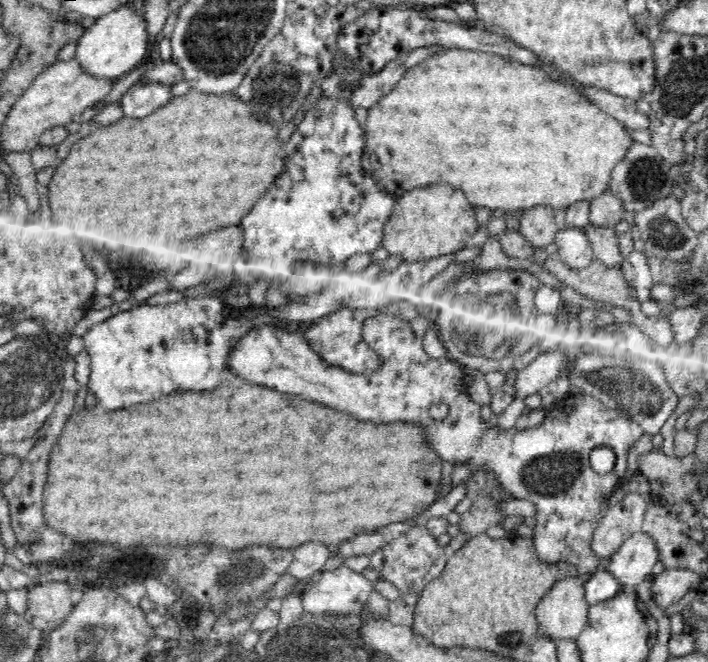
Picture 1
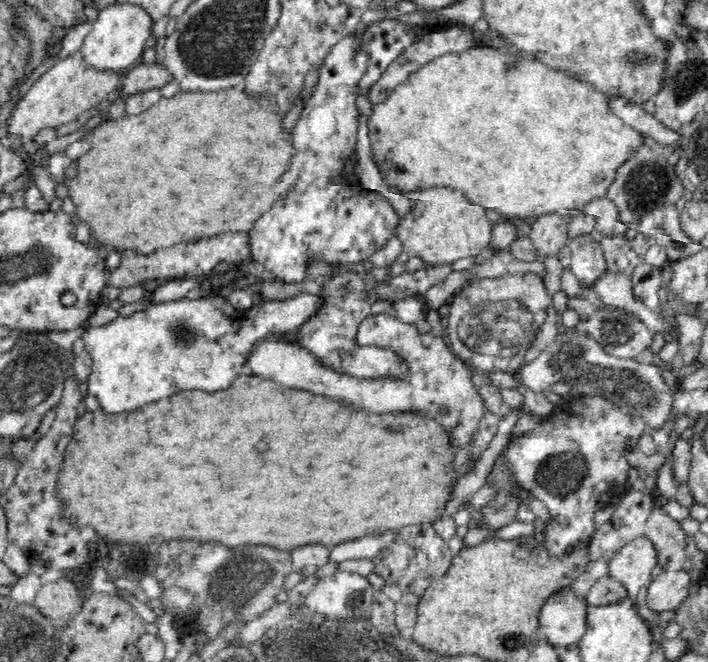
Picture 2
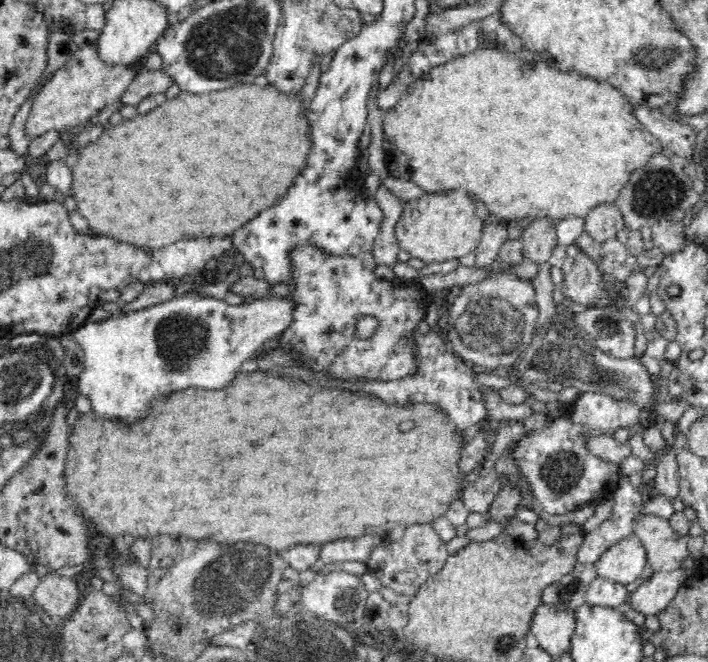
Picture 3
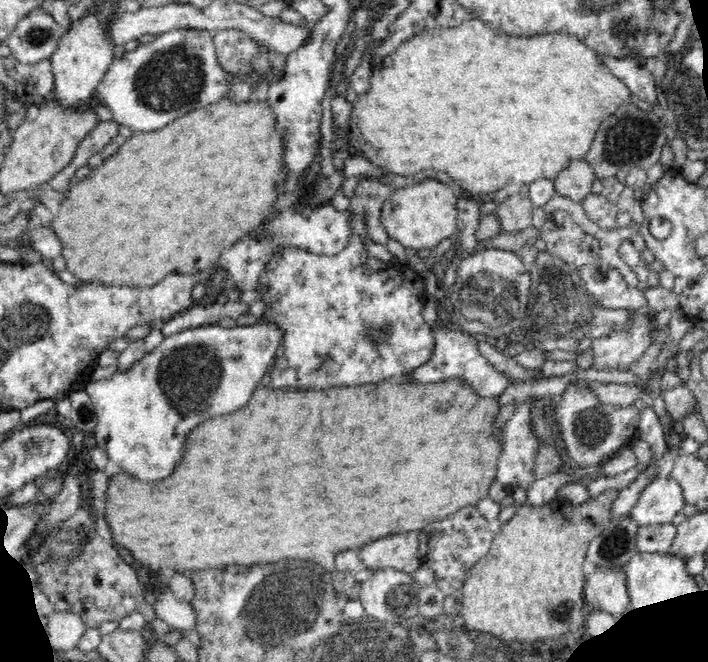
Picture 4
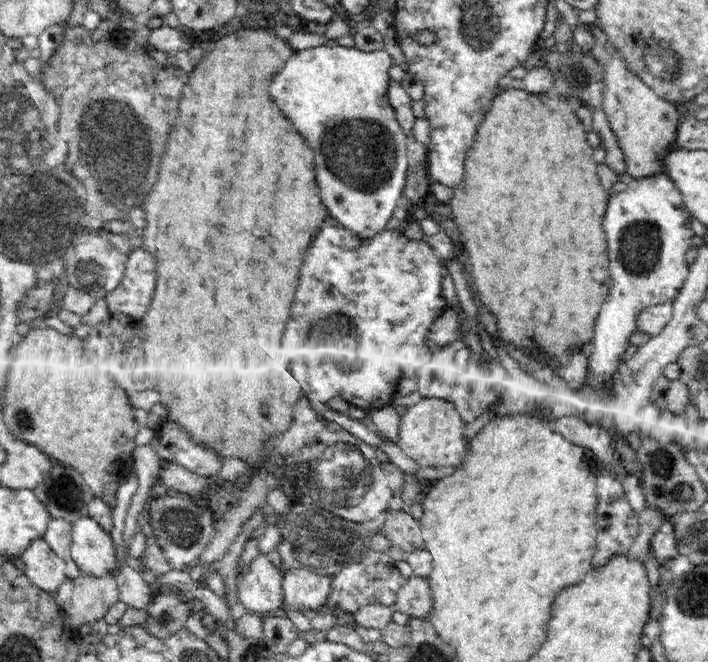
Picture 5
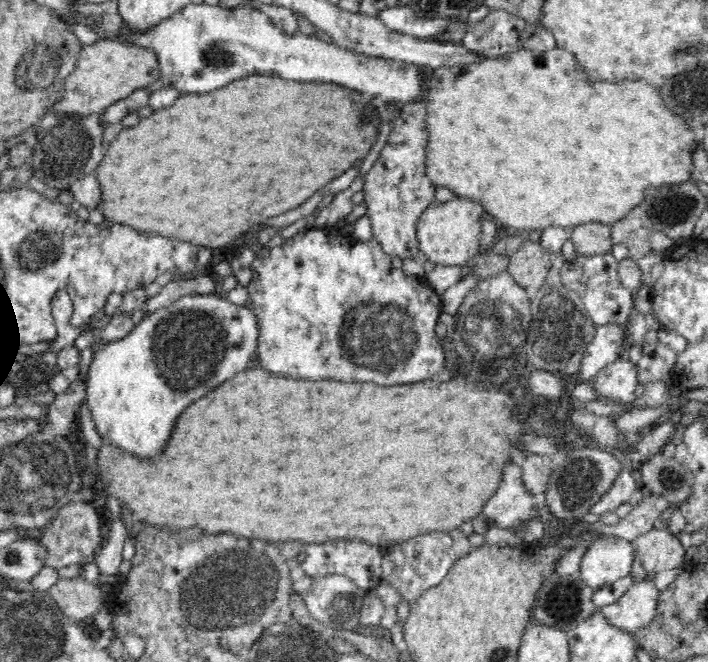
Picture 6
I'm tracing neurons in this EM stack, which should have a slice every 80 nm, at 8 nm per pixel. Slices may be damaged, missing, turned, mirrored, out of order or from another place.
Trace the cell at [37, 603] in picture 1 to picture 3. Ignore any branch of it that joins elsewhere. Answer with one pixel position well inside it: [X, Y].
[61, 597]

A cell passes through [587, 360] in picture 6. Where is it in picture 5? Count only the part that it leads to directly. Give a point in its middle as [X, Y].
[303, 591]

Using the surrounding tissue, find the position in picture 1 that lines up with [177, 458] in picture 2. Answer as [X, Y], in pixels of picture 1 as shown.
[175, 458]

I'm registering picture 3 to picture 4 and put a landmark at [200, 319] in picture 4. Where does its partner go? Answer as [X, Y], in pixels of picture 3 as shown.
[206, 288]

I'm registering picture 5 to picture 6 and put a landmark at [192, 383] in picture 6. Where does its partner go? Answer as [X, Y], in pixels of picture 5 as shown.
[322, 152]

